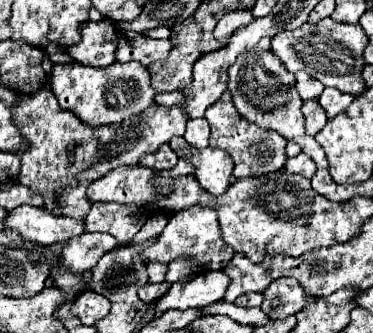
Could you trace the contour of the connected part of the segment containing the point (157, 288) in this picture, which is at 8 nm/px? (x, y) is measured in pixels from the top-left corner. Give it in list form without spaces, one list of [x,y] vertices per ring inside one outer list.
[[[164,281],[164,283],[146,283],[144,287],[140,287],[138,289],[138,295],[140,295],[140,299],[144,301],[144,303],[152,303],[152,301],[156,301],[160,295],[164,295],[164,291],[168,291],[168,283]]]

